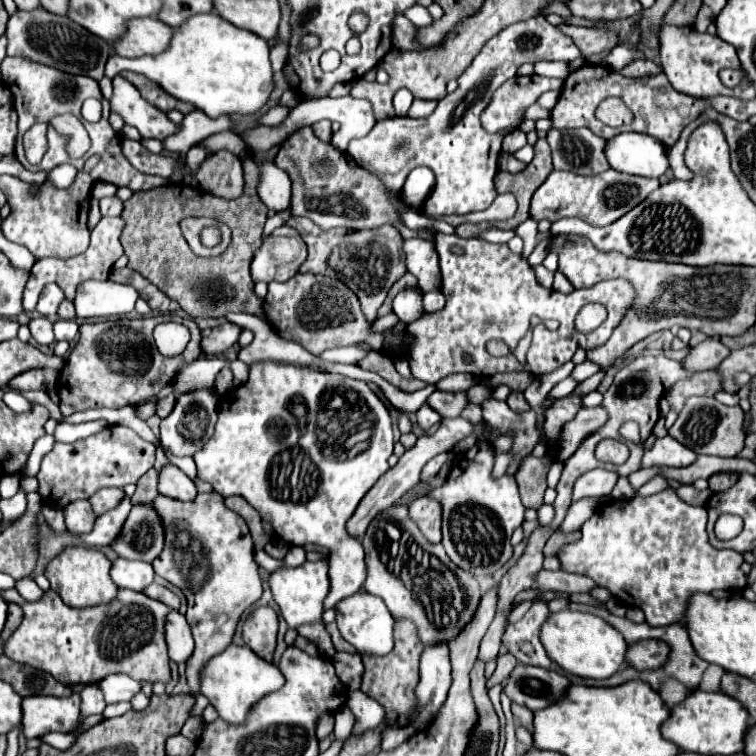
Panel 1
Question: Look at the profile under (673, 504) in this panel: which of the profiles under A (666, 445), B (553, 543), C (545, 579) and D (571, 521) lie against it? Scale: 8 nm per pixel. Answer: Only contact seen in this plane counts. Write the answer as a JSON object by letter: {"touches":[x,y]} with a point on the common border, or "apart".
{"A":"apart","B":{"touches":[562,548]},"C":{"touches":[580,574]},"D":{"touches":[590,516]}}

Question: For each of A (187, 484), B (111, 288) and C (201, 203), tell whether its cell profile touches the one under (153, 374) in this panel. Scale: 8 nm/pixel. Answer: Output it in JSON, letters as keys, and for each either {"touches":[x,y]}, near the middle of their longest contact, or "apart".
{"A":"apart","B":{"touches":[114,317]},"C":{"touches":[191,317]}}

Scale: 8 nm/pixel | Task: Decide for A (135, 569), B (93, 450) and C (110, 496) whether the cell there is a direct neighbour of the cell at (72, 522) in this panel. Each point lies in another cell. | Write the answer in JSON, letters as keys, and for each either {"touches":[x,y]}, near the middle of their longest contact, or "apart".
{"A":"apart","B":{"touches":[75,500]},"C":{"touches":[92,508]}}

